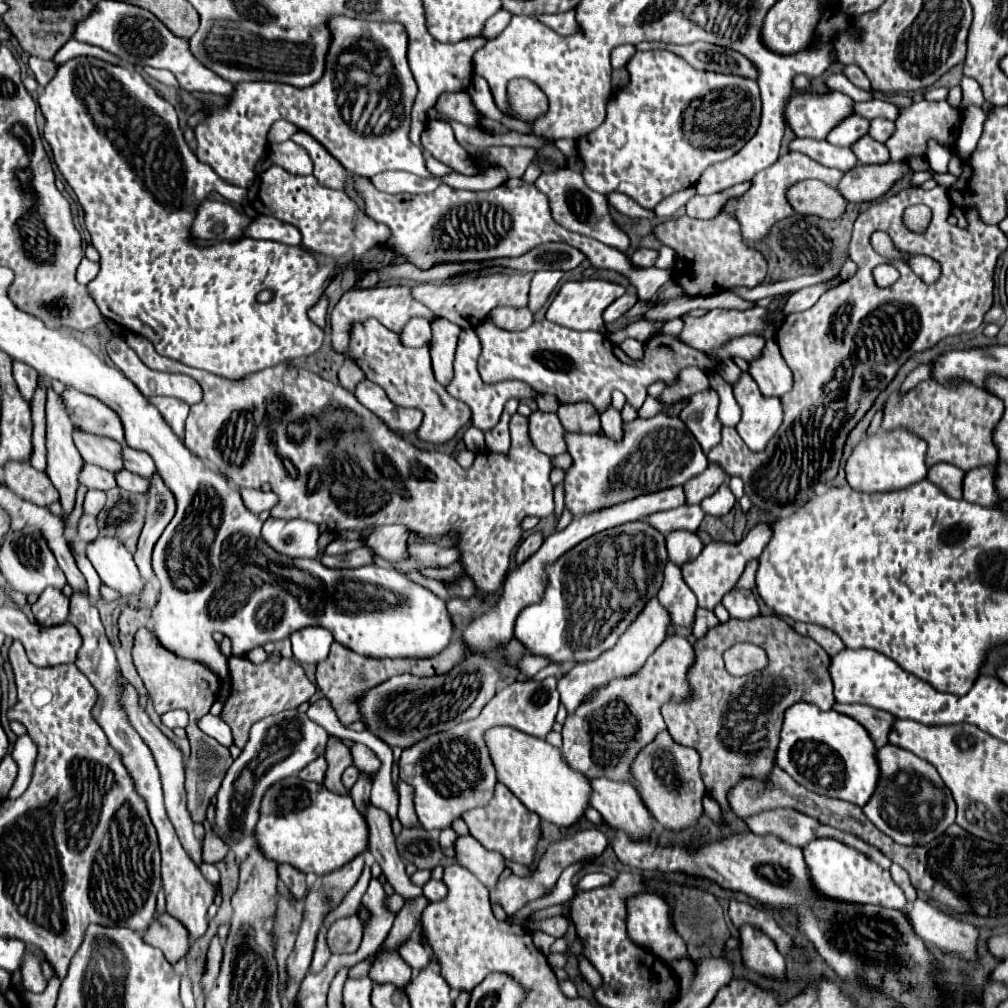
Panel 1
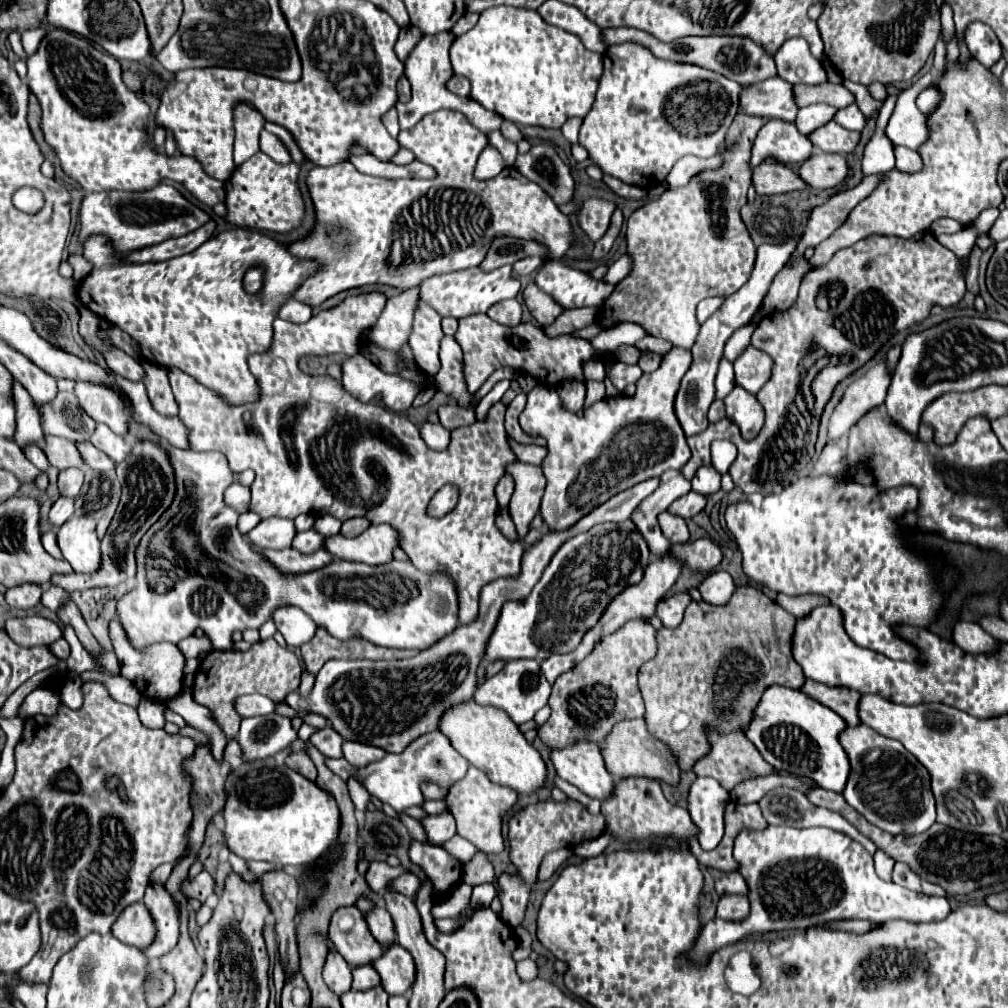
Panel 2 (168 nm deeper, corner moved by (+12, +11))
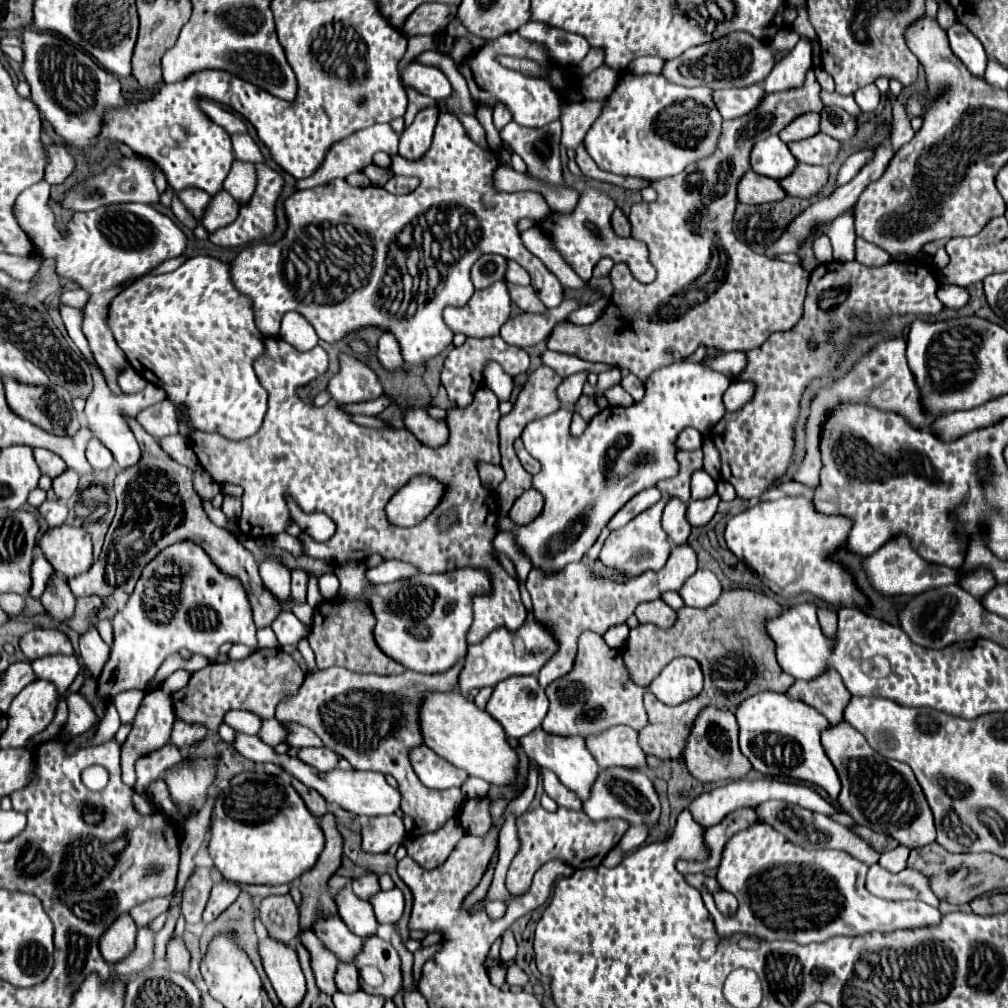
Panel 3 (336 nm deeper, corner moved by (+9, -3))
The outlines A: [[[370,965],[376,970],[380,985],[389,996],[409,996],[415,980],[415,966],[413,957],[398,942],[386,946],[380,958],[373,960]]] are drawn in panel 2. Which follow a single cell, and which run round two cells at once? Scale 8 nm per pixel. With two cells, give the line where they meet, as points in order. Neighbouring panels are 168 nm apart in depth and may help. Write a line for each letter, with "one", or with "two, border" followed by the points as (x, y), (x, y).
A: one

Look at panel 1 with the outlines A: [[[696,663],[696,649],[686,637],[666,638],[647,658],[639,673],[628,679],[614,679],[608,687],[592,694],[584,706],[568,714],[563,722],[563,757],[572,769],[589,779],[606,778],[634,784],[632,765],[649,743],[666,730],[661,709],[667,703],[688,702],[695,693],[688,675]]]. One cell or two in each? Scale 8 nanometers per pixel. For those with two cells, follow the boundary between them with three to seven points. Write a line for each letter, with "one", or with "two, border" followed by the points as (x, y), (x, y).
A: one

